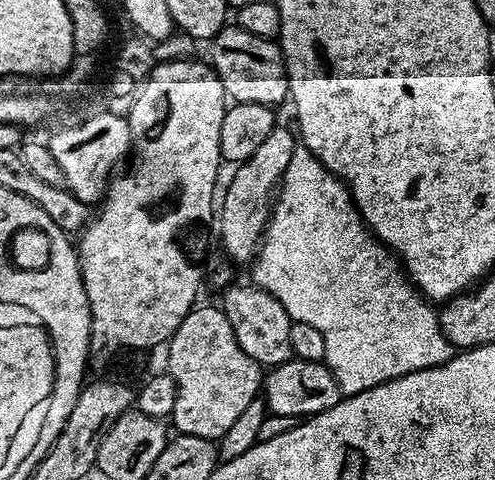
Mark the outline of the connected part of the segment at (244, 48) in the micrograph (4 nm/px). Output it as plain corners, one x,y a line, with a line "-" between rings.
238,25
222,27
209,41
211,47
210,66
215,68
215,75
221,81
223,92
227,94
228,100
236,103
256,103
274,108
275,103
288,98
287,90
287,64
283,61
283,48
278,42
265,37
256,37
254,33
245,33

